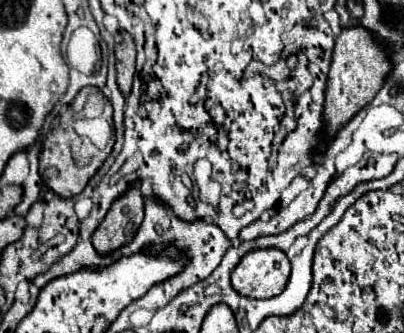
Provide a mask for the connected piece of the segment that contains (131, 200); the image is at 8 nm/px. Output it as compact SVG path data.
M135 183L121 199L113 203L109 215L93 233L93 247L99 255L107 255L133 241L143 221L143 195Z

